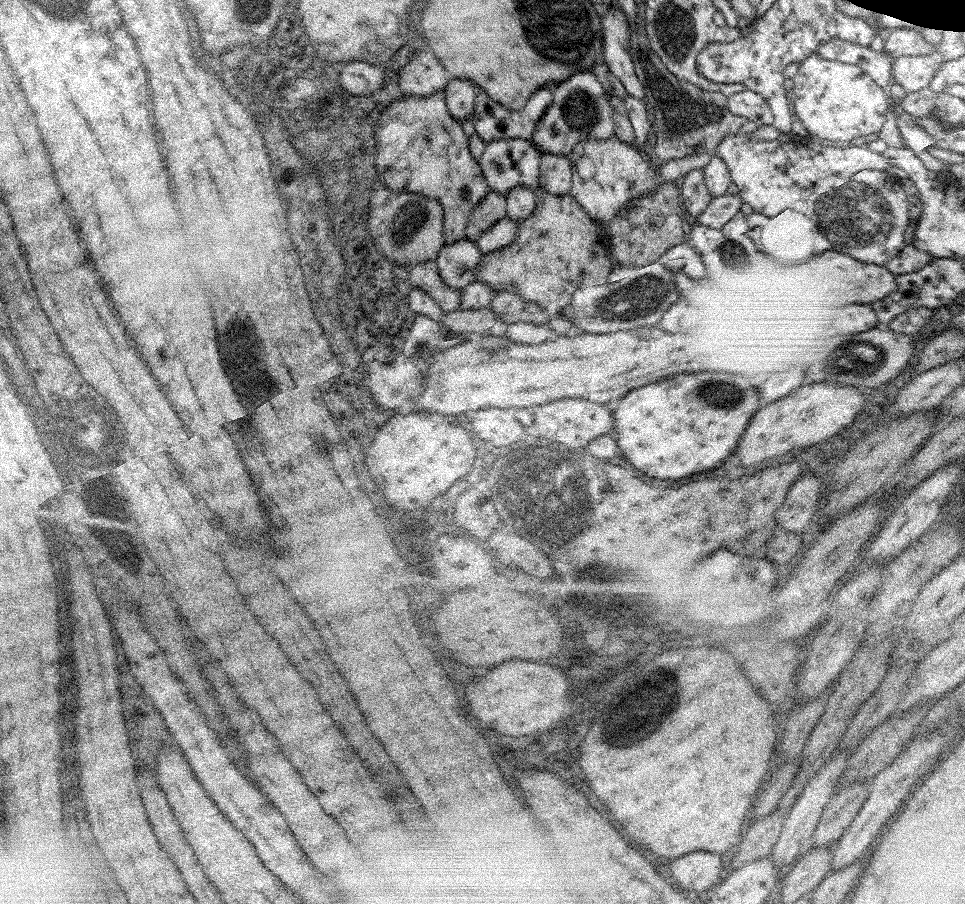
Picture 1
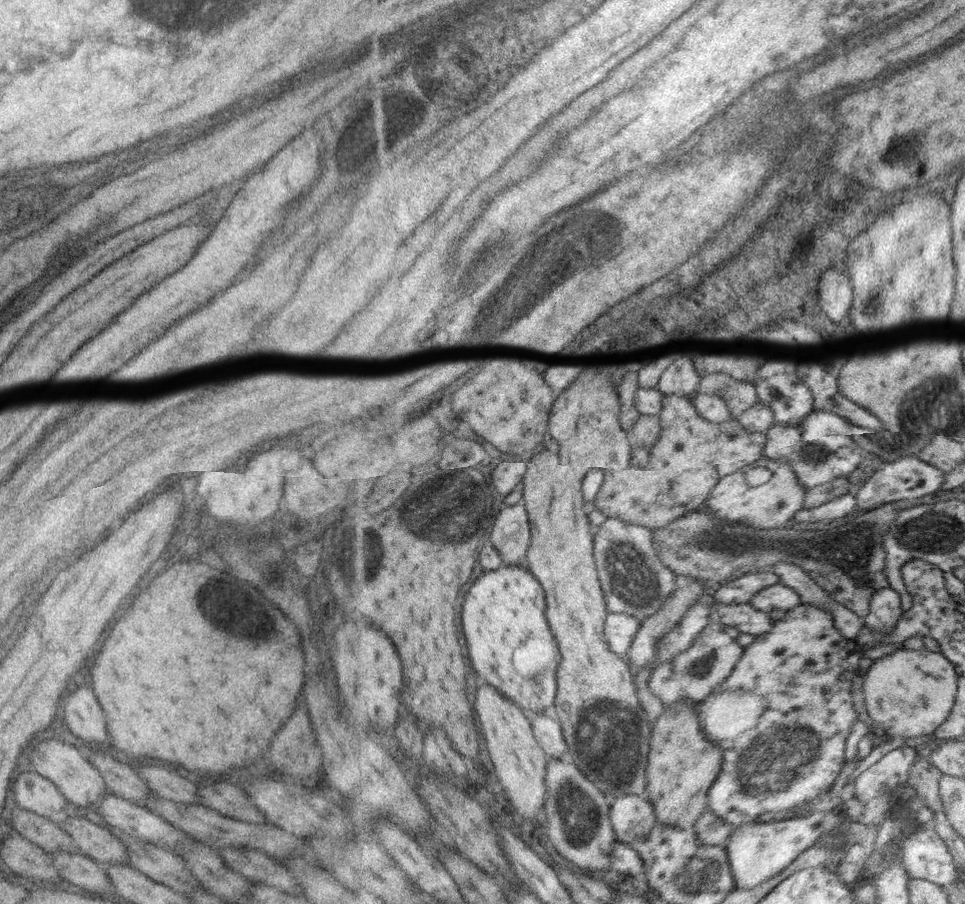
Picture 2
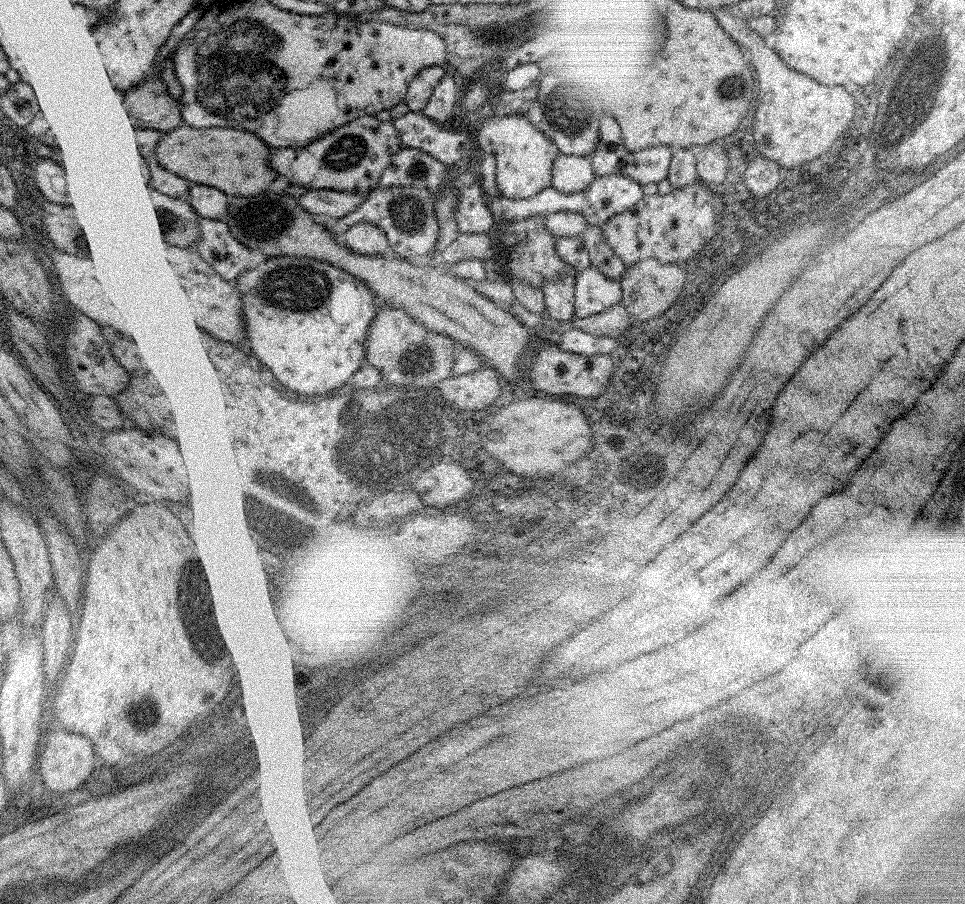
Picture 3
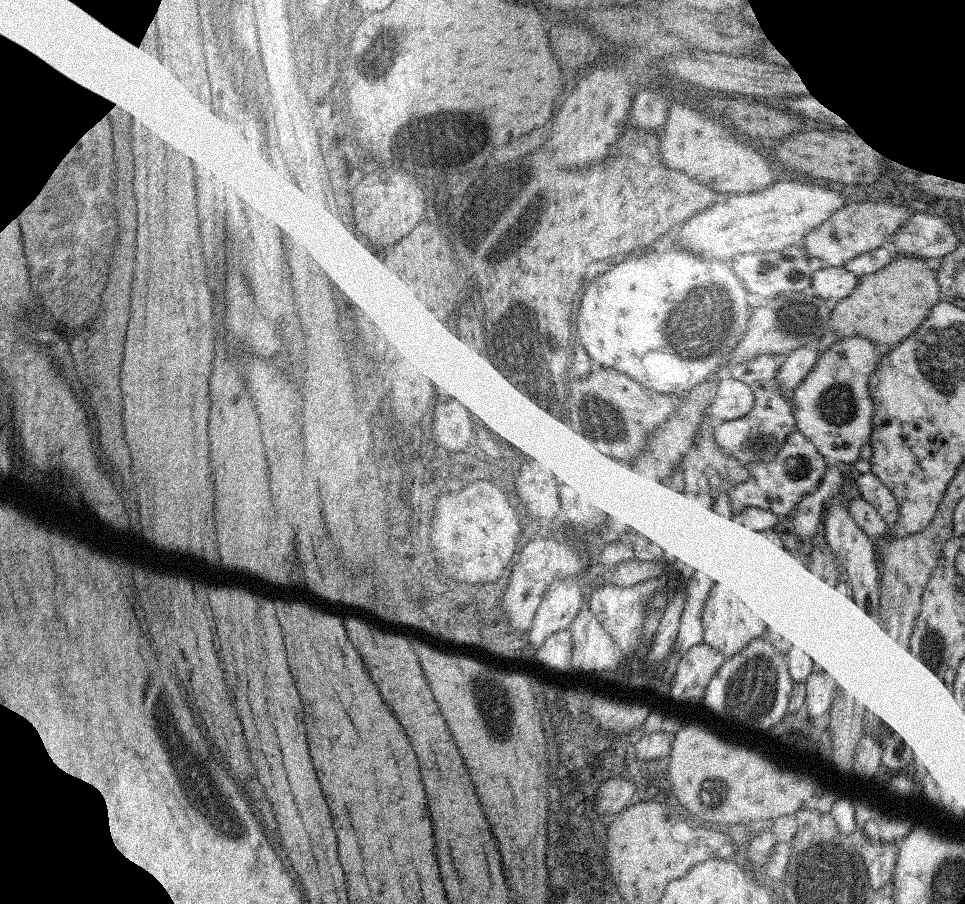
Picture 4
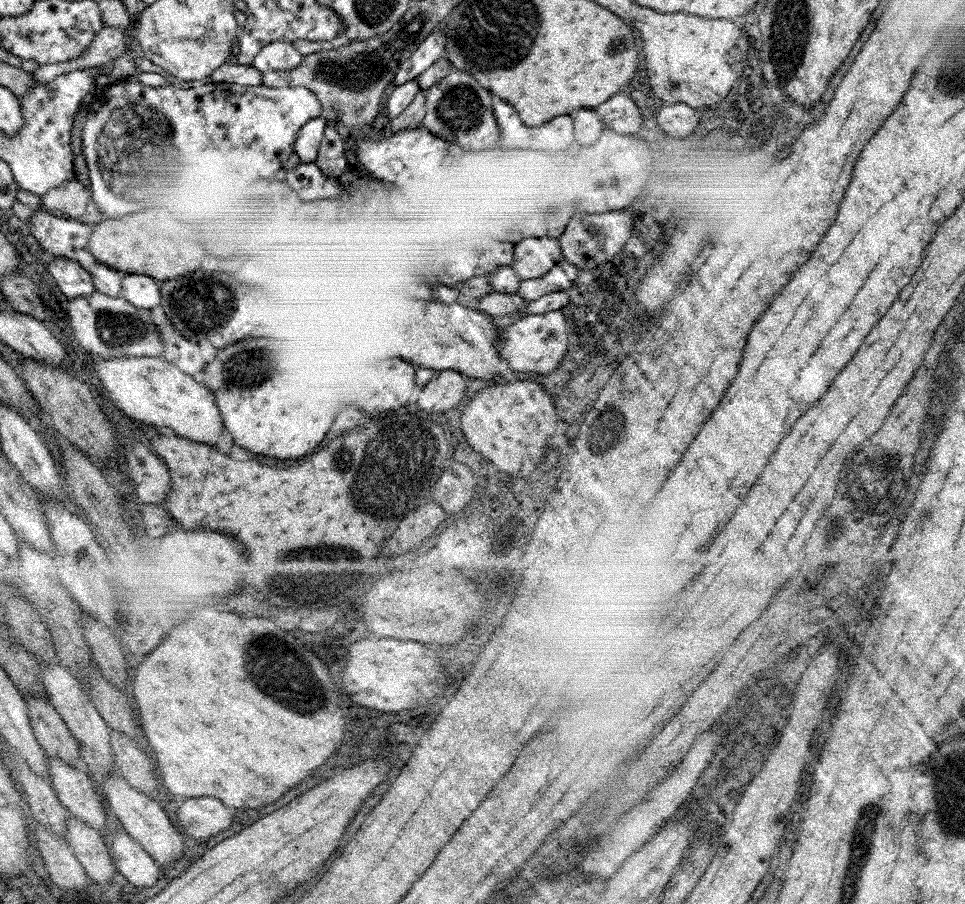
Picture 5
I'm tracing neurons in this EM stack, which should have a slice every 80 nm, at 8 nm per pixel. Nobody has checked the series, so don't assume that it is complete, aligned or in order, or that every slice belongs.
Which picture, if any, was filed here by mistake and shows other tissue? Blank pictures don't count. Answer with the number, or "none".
none

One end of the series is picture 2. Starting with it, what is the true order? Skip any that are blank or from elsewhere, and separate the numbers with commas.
2, 1, 5, 3, 4

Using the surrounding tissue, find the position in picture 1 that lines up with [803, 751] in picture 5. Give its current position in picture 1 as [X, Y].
[85, 714]

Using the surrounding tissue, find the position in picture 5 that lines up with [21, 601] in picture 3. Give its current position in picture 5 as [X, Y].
[70, 730]

